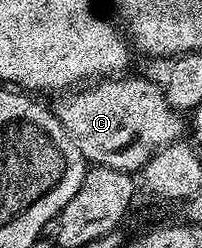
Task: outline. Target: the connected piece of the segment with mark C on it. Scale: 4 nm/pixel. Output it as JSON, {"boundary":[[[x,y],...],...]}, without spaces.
{"boundary":[[[109,76],[83,88],[64,92],[54,105],[56,119],[82,152],[85,163],[121,170],[127,174],[143,171],[144,165],[162,148],[181,141],[186,122],[181,111],[166,104],[163,85],[148,78]]]}

